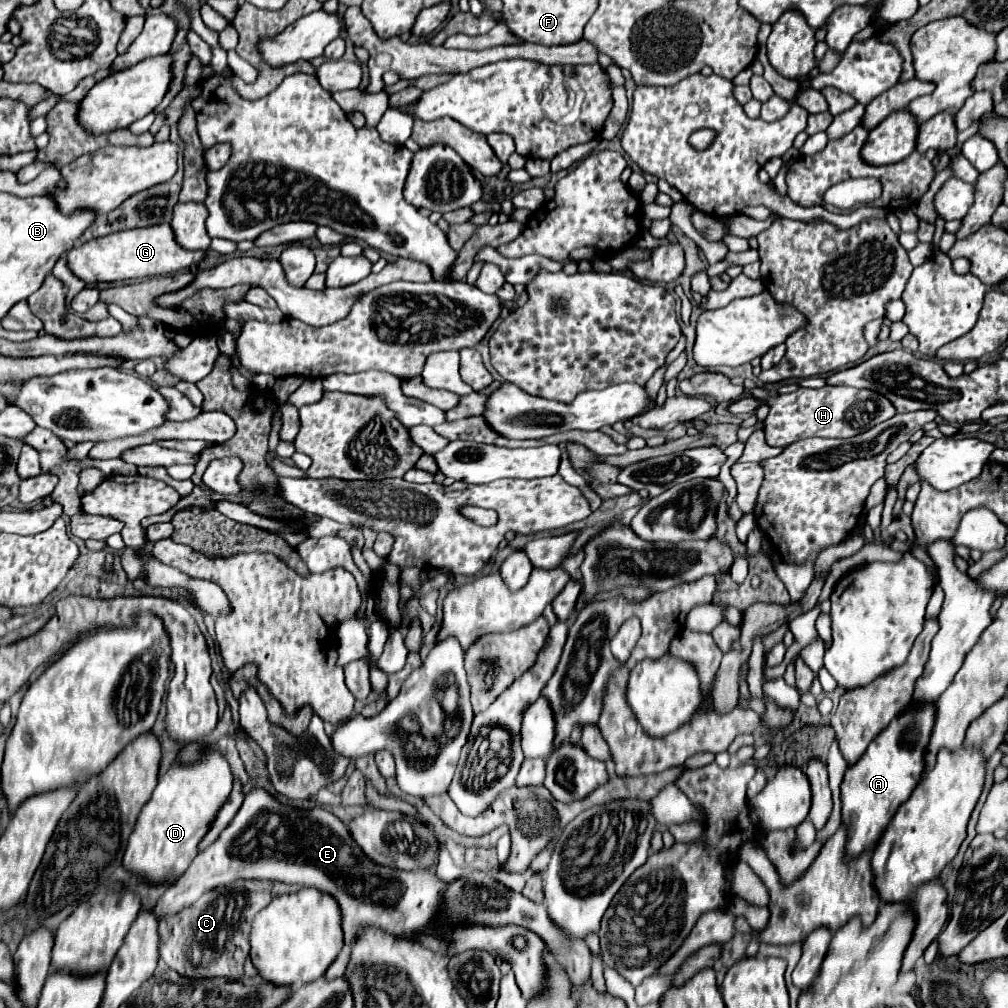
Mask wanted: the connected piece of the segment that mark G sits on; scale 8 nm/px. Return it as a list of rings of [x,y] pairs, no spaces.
[[[162,222],[156,226],[116,232],[116,234],[94,238],[86,244],[74,246],[68,252],[68,268],[86,284],[96,284],[96,282],[118,282],[118,280],[166,276],[166,274],[184,270],[192,264],[198,264],[204,258],[206,258],[204,250],[184,250],[176,242],[170,230],[170,224]]]

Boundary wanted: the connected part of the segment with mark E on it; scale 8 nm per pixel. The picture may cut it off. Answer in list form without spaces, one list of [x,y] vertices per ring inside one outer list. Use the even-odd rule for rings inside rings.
[[[254,786],[246,794],[236,818],[226,826],[218,840],[192,860],[190,868],[164,890],[156,906],[150,910],[158,920],[162,920],[164,916],[178,914],[196,902],[206,890],[212,890],[220,884],[230,884],[238,878],[280,880],[286,884],[296,882],[302,886],[314,886],[332,894],[340,902],[344,948],[326,970],[330,980],[344,974],[352,946],[362,926],[374,926],[390,934],[406,936],[422,932],[432,924],[440,906],[440,892],[446,886],[430,870],[404,872],[370,862],[370,858],[362,854],[360,846],[352,842],[348,826],[330,810],[322,806],[312,810],[292,808],[282,804],[266,788]]]

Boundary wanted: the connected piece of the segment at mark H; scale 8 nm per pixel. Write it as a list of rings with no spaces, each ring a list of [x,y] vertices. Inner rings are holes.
[[[824,386],[824,388],[800,388],[792,394],[784,394],[778,398],[768,398],[770,414],[766,418],[766,442],[770,446],[786,448],[788,444],[820,436],[820,438],[850,438],[870,430],[872,426],[886,422],[896,414],[892,402],[874,390],[856,390],[850,386]]]

